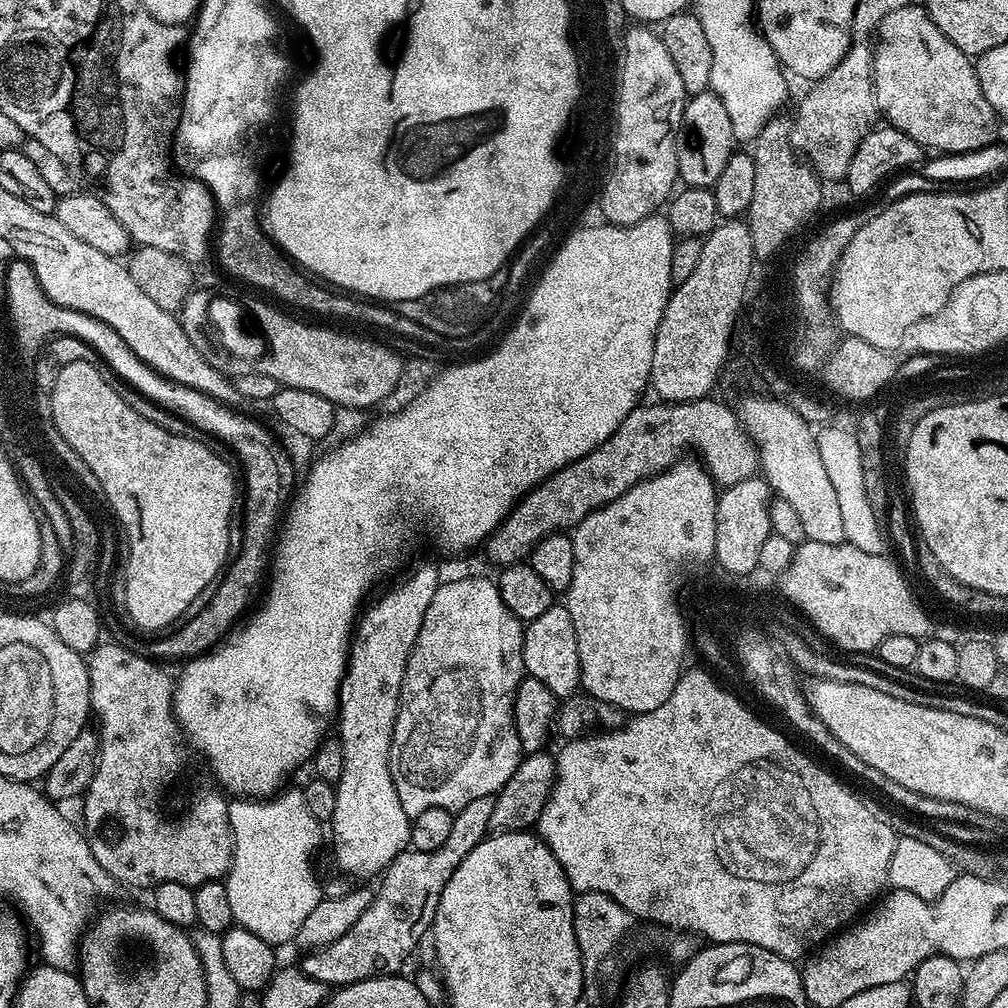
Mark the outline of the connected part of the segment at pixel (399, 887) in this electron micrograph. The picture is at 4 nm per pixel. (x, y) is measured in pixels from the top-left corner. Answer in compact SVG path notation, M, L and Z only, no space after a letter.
M487 796L474 798L474 802L462 806L453 815L450 835L438 850L398 853L379 877L380 889L375 889L370 906L362 910L362 918L358 918L358 922L338 938L338 942L331 942L315 951L305 951L304 961L298 964L302 971L329 986L343 986L399 973L408 955L419 946L420 939L429 935L432 919L438 910L438 898L442 898L442 890L446 890L450 874L454 874L462 858L466 858L466 854L470 854L470 850L489 835L488 823L490 814L494 814L495 801L495 796Z

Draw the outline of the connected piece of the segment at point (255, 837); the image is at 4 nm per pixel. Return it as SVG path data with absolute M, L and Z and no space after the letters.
M303 791L283 792L271 798L236 798L228 805L228 822L232 826L232 865L228 868L224 885L226 894L230 894L230 910L234 910L234 921L239 927L250 930L250 934L258 934L262 942L273 946L281 946L287 940L288 943L295 941L302 922L322 899L320 880L312 869L312 859L320 844L321 821L306 810Z

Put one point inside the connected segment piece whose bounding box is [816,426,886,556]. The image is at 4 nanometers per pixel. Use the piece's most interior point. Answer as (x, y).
(838, 447)

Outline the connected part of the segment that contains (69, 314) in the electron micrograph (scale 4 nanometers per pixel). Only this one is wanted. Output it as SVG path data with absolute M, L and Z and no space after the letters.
M16 258L7 265L3 299L8 302L8 316L12 319L10 328L16 333L17 346L26 354L28 361L35 361L40 349L52 337L77 336L79 340L89 344L96 351L97 357L101 361L104 359L129 388L137 388L143 396L176 413L191 427L193 424L194 427L217 436L222 443L229 444L236 451L236 456L244 467L244 480L248 483L248 497L244 500L244 533L240 536L240 553L237 556L235 553L234 559L219 577L215 585L216 593L214 588L211 595L207 597L202 614L194 614L194 618L184 620L179 627L172 630L177 632L169 631L164 634L169 636L161 635L159 638L149 639L152 640L149 644L139 645L138 648L140 655L157 662L165 662L164 660L187 662L203 656L205 652L211 652L237 627L238 621L245 615L244 607L248 604L248 595L251 594L252 587L259 582L260 575L264 572L264 563L267 560L269 563L270 549L273 547L274 537L282 520L284 491L292 484L292 460L288 457L287 450L276 441L274 433L267 432L258 421L236 412L240 410L235 407L218 404L206 394L190 386L176 384L159 372L155 372L152 367L137 358L134 350L130 350L130 346L122 342L120 335L110 325L95 320L87 312L79 312L55 304L42 290L28 261Z

